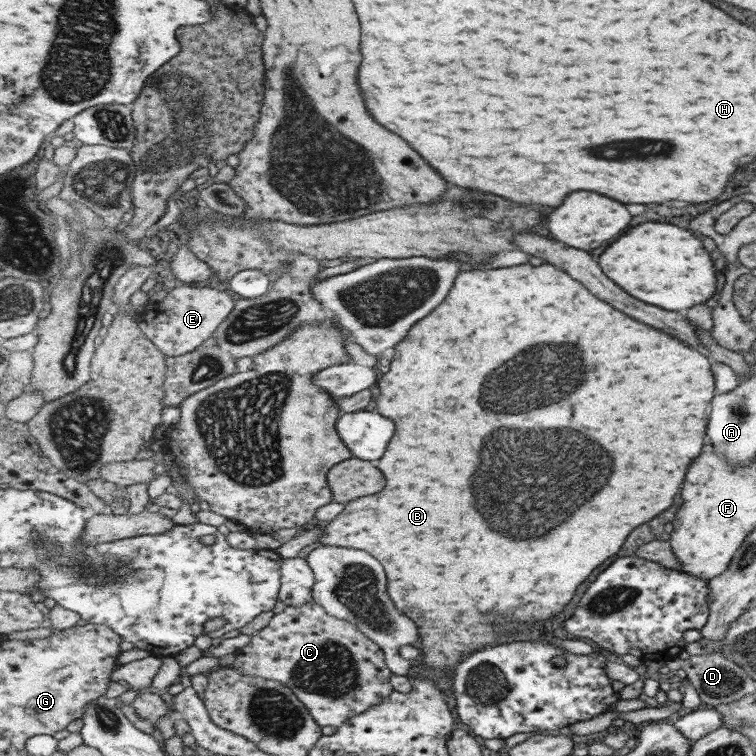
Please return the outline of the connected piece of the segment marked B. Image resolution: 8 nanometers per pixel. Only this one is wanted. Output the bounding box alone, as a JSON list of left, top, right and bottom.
[319,262,713,673]

